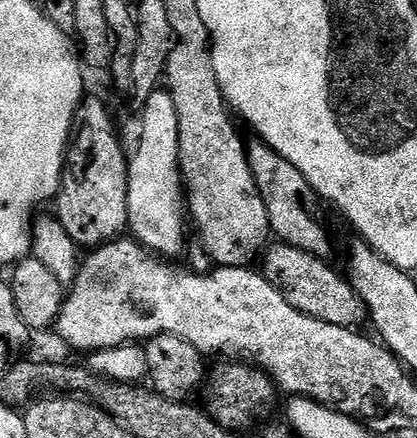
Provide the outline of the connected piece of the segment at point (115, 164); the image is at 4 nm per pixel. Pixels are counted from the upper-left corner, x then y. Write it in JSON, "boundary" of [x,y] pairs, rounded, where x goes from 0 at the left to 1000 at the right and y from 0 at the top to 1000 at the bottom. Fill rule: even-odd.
{"boundary":[[[209,219],[177,263],[177,290],[158,342],[158,363],[149,381],[149,418],[134,452],[134,493],[139,505],[173,537],[192,564],[233,564],[259,550],[290,543],[305,530],[307,500],[307,409],[312,381],[307,349],[293,342],[293,322],[273,297],[273,276],[254,251],[254,240],[235,221]]]}

